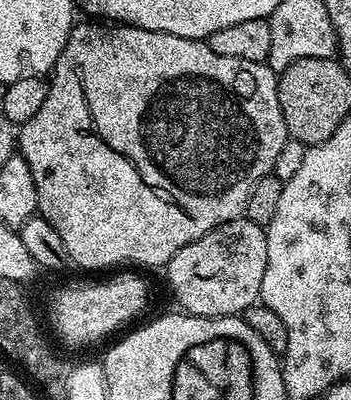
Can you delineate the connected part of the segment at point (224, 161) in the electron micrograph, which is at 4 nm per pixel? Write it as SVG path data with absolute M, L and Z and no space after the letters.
M86 20L90 22L75 21L74 27L70 30L68 40L64 44L64 48L60 52L60 56L56 60L54 69L49 75L48 81L48 97L44 99L44 105L37 110L36 116L32 116L32 120L21 123L20 129L16 134L16 146L22 154L24 160L28 162L28 168L31 169L32 177L35 181L36 196L38 197L37 213L41 217L48 220L48 224L52 224L52 228L56 228L56 232L60 235L60 240L64 240L64 248L68 248L68 256L71 263L76 267L83 266L86 270L102 270L105 266L114 266L110 268L122 268L125 262L131 262L131 267L142 268L138 266L158 266L165 267L172 256L176 256L176 252L180 252L180 248L184 248L188 244L192 244L192 240L200 240L200 236L204 236L208 232L212 232L212 228L216 228L220 224L224 224L233 218L243 217L246 201L248 200L248 192L252 192L252 184L256 184L256 180L260 180L260 176L271 173L276 164L276 156L279 155L281 148L284 147L288 135L286 133L286 125L284 124L284 112L280 112L280 96L278 95L278 74L266 62L253 62L252 60L236 60L236 56L219 56L216 52L212 52L209 41L199 40L196 38L185 38L184 36L172 36L164 32L156 32L155 30L145 30L139 26L124 26L121 24L111 24L106 20Z

